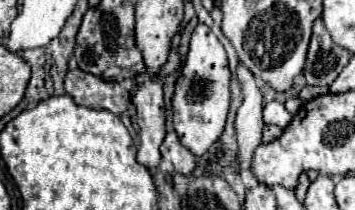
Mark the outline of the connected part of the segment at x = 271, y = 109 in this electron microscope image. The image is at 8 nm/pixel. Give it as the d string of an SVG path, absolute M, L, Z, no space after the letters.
M270 101L266 103L264 107L264 123L272 123L272 125L278 125L278 127L286 127L290 123L292 115L286 111L286 107L278 101Z

